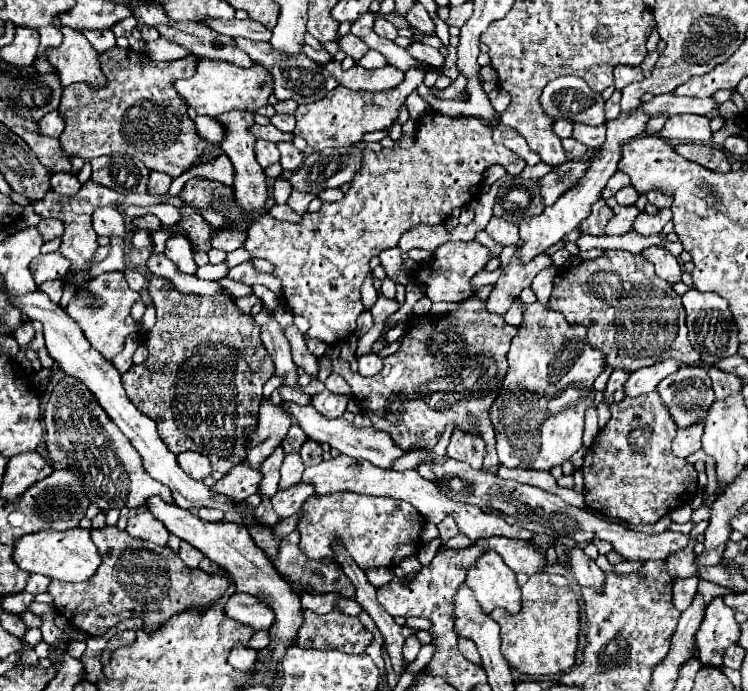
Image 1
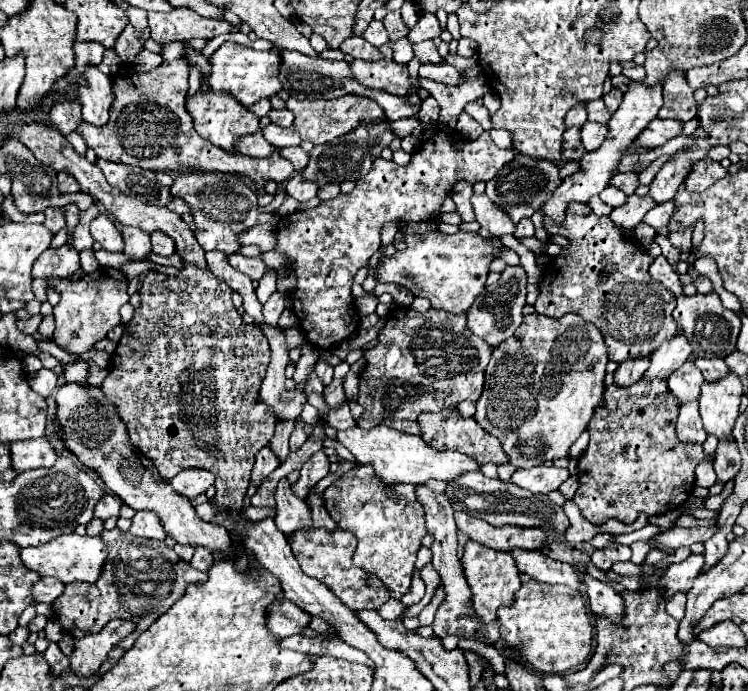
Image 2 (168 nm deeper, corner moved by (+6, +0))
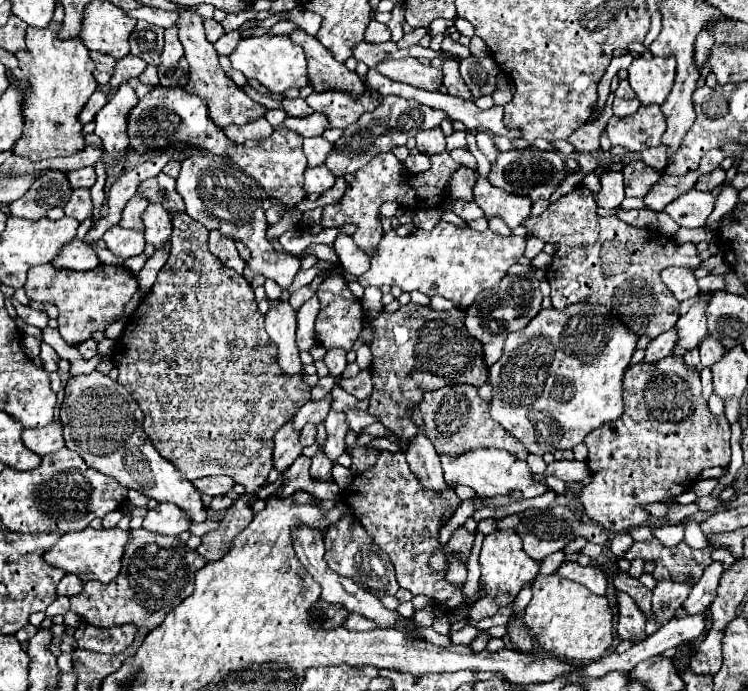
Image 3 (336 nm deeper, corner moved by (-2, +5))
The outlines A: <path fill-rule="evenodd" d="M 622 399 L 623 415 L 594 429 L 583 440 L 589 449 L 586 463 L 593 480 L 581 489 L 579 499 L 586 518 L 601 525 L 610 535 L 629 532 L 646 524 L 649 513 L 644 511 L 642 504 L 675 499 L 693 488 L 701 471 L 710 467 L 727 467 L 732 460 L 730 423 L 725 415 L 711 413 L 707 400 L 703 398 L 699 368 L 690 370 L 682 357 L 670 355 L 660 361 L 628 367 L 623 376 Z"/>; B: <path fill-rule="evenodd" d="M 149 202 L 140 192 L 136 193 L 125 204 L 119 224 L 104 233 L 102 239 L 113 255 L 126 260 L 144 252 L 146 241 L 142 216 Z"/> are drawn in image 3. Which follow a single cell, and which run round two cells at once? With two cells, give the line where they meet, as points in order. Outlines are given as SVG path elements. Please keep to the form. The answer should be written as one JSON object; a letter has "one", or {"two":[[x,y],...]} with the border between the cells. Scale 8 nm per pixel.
{"A":"one","B":{"two":[[118,225],[128,229],[139,230],[143,233]]}}

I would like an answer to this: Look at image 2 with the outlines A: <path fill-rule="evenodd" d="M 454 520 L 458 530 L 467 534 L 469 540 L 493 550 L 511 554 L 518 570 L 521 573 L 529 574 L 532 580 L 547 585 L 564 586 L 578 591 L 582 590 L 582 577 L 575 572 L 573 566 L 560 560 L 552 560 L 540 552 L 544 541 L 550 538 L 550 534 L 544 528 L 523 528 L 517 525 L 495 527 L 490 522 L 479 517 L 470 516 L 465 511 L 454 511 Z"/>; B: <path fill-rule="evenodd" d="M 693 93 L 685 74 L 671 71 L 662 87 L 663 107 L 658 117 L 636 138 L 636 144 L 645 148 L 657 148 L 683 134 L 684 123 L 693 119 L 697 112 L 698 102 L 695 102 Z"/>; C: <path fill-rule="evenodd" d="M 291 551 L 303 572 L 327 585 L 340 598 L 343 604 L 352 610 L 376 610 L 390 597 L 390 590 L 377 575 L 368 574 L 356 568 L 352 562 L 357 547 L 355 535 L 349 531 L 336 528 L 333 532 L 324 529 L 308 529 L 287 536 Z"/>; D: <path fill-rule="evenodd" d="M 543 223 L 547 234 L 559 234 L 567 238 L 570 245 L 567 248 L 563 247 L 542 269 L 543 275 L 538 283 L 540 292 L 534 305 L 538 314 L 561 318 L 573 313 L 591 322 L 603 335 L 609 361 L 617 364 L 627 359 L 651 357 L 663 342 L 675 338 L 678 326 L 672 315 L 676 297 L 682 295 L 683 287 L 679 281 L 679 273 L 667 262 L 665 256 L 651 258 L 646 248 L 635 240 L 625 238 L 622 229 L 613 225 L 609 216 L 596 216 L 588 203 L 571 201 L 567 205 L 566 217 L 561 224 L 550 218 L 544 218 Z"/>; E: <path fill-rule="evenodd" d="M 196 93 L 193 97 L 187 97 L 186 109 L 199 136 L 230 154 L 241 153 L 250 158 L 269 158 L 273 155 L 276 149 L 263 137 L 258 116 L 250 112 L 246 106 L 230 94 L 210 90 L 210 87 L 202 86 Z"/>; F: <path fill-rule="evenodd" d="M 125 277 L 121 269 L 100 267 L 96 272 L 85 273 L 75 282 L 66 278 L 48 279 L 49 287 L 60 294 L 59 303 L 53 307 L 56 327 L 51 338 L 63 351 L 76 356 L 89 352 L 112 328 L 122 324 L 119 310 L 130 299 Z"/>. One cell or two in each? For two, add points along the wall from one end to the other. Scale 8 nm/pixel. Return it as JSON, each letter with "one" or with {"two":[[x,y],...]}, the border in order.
{"A":{"two":[[539,550],[511,548],[507,551]]},"B":{"two":[[658,117],[674,118],[683,123]]},"C":"one","D":{"two":[[654,259],[647,268],[648,273],[676,296]]},"E":{"two":[[260,129],[243,135],[234,144],[238,152]]},"F":"one"}

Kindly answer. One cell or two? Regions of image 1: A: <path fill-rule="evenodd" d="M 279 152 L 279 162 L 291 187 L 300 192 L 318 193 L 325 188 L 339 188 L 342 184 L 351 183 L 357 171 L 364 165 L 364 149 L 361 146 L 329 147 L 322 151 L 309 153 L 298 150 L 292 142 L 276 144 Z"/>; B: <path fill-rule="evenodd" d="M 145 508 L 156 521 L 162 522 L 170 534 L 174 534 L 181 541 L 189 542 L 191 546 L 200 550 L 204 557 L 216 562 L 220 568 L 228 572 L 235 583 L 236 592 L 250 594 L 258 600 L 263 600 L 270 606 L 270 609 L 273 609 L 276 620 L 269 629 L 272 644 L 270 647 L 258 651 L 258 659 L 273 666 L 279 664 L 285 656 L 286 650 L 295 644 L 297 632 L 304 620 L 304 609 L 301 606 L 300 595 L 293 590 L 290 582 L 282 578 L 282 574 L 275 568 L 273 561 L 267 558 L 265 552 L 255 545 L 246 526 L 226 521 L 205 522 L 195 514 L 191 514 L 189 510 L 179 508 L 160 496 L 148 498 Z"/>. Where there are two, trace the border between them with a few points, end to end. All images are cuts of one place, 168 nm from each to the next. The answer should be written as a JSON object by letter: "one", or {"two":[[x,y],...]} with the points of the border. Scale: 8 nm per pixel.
{"A":{"two":[[307,153],[298,169],[285,174]]},"B":"one"}

